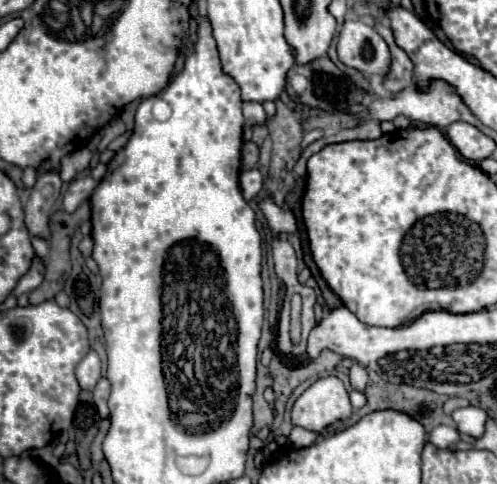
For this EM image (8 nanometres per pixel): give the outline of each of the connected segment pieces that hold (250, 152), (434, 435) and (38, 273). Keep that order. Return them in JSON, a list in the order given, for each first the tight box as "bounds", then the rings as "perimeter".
[{"bounds":[242,141,260,171],"perimeter":[[[246,141],[244,143],[244,147],[242,147],[242,171],[256,167],[258,153],[260,153],[260,149],[252,141]]]},{"bounds":[428,425,460,449],"perimeter":[[[438,425],[432,433],[430,433],[430,437],[428,437],[438,449],[446,449],[448,445],[452,445],[452,443],[456,443],[458,439],[460,439],[460,435],[458,435],[458,431],[454,429],[454,427],[448,427],[448,425]]]},{"bounds":[14,257,44,295],"perimeter":[[[34,257],[32,261],[32,267],[30,271],[18,281],[16,289],[14,289],[14,295],[22,295],[22,293],[30,293],[32,289],[36,289],[44,279],[44,259],[42,257]]]}]

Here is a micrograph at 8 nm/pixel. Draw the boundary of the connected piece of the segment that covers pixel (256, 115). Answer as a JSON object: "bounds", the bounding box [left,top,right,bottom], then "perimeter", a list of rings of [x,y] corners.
{"bounds":[244,103,268,127],"perimeter":[[[244,103],[244,119],[246,119],[246,127],[256,127],[256,125],[266,125],[268,117],[266,117],[262,105]]]}

